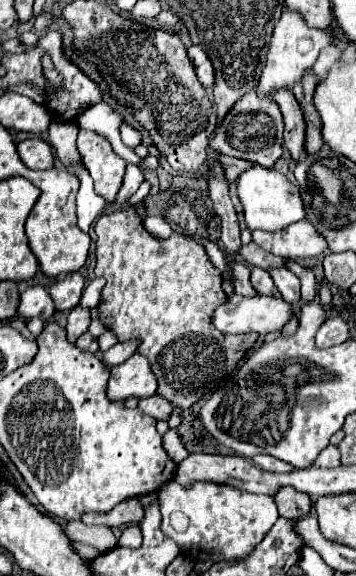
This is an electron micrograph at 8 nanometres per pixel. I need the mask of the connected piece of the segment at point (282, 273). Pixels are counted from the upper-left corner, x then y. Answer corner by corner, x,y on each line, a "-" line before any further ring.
286,266
276,268
276,270
268,270
274,278
276,288
280,290
282,298
290,304
298,304
300,302
300,280
296,274
292,274

